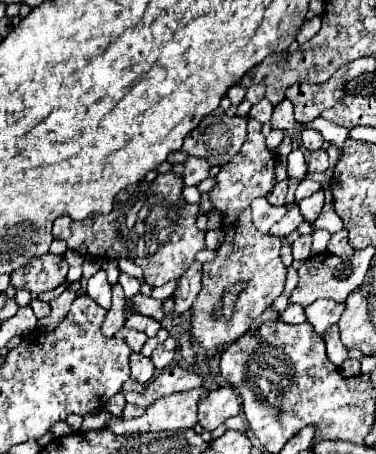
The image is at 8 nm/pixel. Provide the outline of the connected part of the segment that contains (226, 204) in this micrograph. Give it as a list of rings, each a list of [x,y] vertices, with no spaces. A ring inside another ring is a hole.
[[[249,118],[247,124],[247,140],[241,152],[221,168],[217,174],[217,186],[209,192],[209,198],[217,210],[223,212],[221,230],[225,234],[221,246],[217,248],[217,256],[213,262],[203,264],[203,290],[199,292],[193,308],[191,308],[191,328],[189,334],[197,342],[197,346],[207,350],[223,348],[225,344],[233,344],[241,338],[249,324],[259,318],[265,308],[281,296],[287,268],[281,262],[281,238],[271,234],[261,234],[251,224],[251,208],[249,204],[271,192],[275,186],[275,154],[267,148],[265,136],[261,132],[261,124],[255,118]],[[233,284],[243,284],[243,290],[237,294],[235,308],[231,320],[223,316],[223,296]]]

